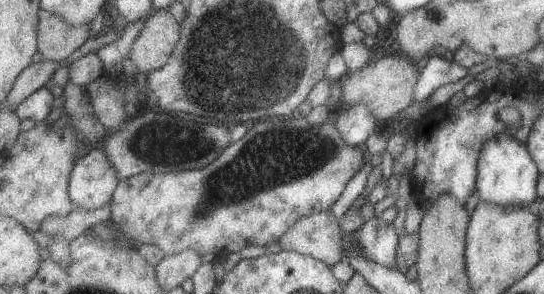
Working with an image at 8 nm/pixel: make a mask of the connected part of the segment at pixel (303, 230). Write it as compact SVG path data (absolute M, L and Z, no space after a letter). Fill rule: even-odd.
M330 209L304 216L281 239L281 246L286 251L313 257L333 267L345 259L338 221Z

